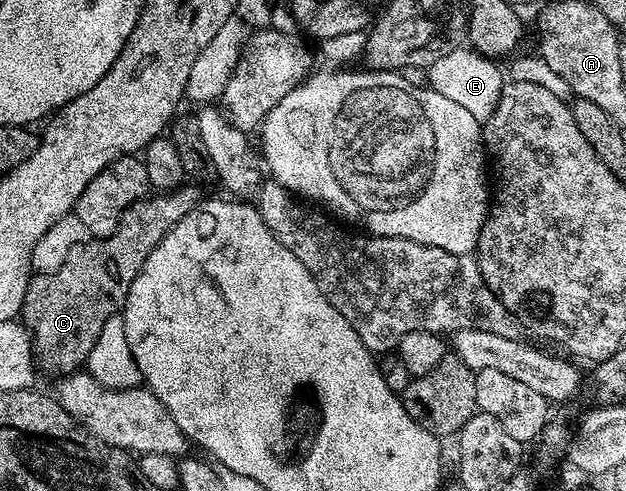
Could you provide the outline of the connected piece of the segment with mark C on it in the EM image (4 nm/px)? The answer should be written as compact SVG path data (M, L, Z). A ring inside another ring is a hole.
M184 183L175 191L141 198L124 210L120 225L112 236L105 239L88 238L74 245L59 270L40 276L38 282L37 279L30 282L21 317L25 327L33 334L38 364L42 364L54 379L76 374L86 364L93 347L108 328L111 315L116 314L129 284L132 283L132 275L141 271L147 257L161 246L163 237L172 231L174 225L200 208L198 205L204 197L205 193L199 186Z

